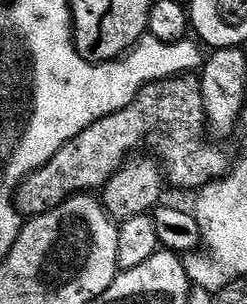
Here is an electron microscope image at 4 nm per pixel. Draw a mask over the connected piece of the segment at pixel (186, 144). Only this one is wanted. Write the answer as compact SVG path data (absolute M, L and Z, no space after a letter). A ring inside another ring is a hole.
M174 76L168 80L150 82L148 86L142 86L137 97L129 106L108 114L106 118L100 118L98 122L91 123L93 130L89 128L89 134L82 130L73 136L73 187L78 192L93 192L104 183L109 173L120 166L126 156L132 155L140 146L150 146L157 150L156 157L163 167L164 177L173 186L193 186L200 188L206 182L220 177L229 167L231 162L225 159L225 154L213 142L208 142L201 135L202 104L198 87L194 79L189 76Z

